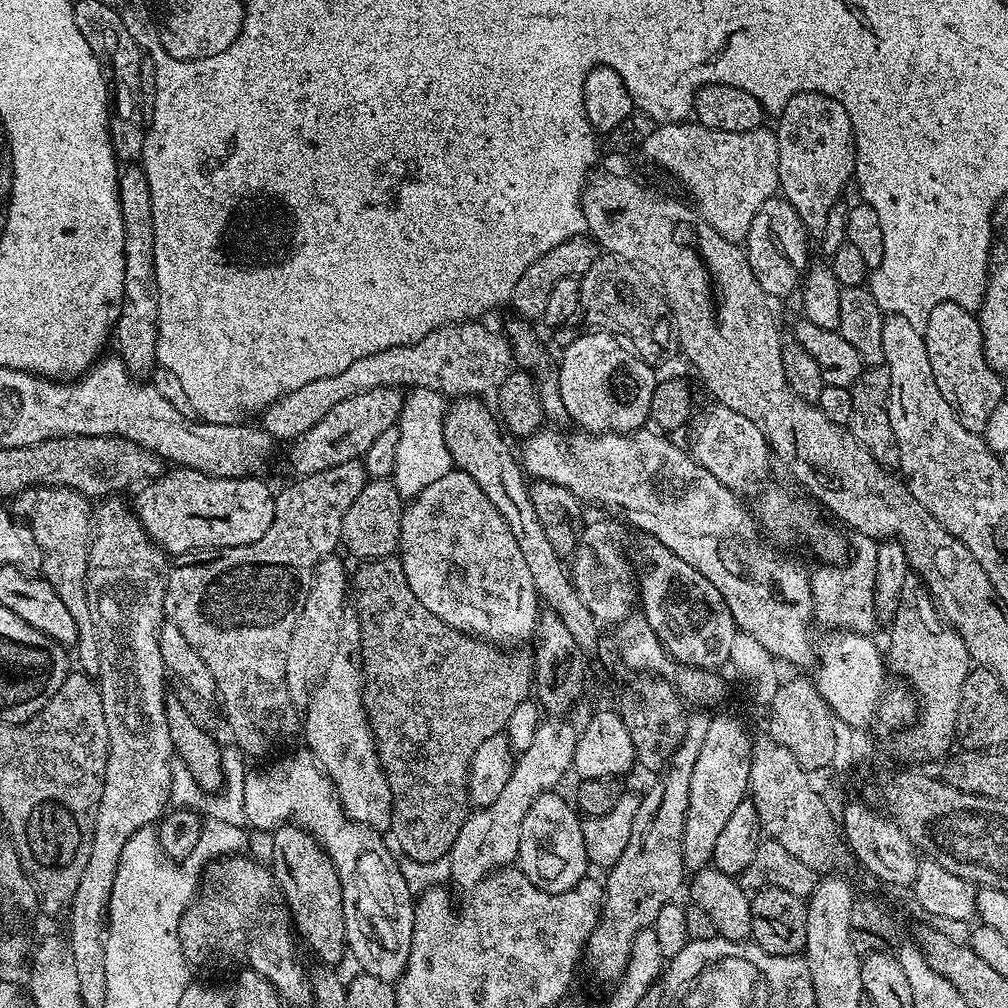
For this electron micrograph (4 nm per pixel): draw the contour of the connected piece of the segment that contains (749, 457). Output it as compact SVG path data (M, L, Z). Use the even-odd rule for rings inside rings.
M716 402L711 405L713 408L709 412L704 412L700 416L700 421L696 424L696 429L692 432L691 455L696 457L696 461L714 478L718 478L726 487L733 490L740 490L743 484L752 484L755 480L760 480L768 472L768 456L770 449L768 440L738 410L730 410L724 404Z

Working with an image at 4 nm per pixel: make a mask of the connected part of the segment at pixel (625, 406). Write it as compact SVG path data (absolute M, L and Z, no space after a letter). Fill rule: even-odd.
M604 330L588 332L568 344L564 357L558 361L560 376L560 392L562 403L569 411L571 419L580 423L585 433L599 434L601 432L635 432L643 429L651 417L651 399L658 381L658 376L652 373L653 365L641 358L637 353L623 348L621 341L615 335L609 335Z

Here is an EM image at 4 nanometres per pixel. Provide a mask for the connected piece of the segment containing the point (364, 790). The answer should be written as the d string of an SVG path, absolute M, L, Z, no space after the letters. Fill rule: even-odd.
M344 622L340 628L341 637L337 642L337 652L326 670L324 680L311 693L306 705L308 717L302 720L302 736L307 751L316 758L325 776L332 781L336 788L336 797L344 807L344 812L350 819L367 828L384 830L392 823L392 791L386 778L384 768L380 765L380 755L376 749L376 736L373 725L368 723L368 712L364 708L364 685L366 677L361 665L361 625Z

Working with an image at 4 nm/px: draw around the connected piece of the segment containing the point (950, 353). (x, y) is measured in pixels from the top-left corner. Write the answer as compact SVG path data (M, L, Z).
M939 303L925 320L922 331L939 389L950 397L957 411L957 420L970 431L981 433L987 428L990 414L1000 404L1004 393L1001 392L1000 379L985 358L979 319L973 311L957 303Z

